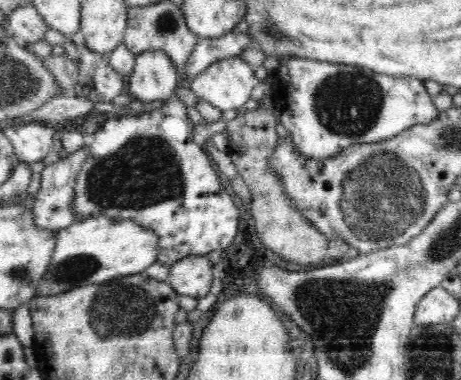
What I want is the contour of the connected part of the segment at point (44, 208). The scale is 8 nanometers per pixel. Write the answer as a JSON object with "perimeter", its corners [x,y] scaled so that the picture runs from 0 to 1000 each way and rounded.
{"perimeter":[[[189,376],[169,397],[148,405],[111,437],[100,437],[89,453],[87,500],[76,516],[72,545],[67,547],[74,587],[87,603],[106,603],[124,613],[169,582],[158,558],[158,529],[165,511],[163,471],[174,445],[178,445],[187,413],[191,413],[191,397],[195,397],[195,384]]]}

